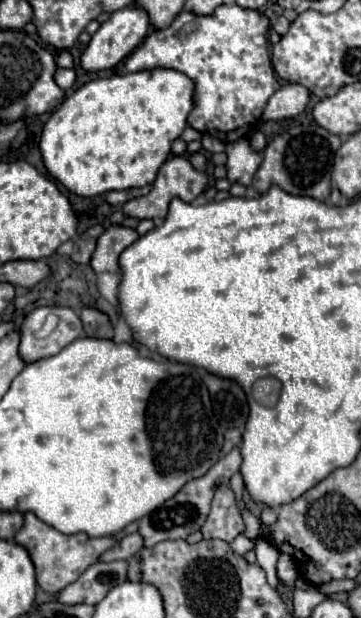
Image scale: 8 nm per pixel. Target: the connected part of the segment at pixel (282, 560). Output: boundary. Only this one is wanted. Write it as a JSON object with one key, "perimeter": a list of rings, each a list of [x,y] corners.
{"perimeter":[[[280,553],[280,557],[278,557],[278,579],[286,585],[294,585],[298,573],[300,573],[300,569],[294,563],[294,559],[288,553]]]}

